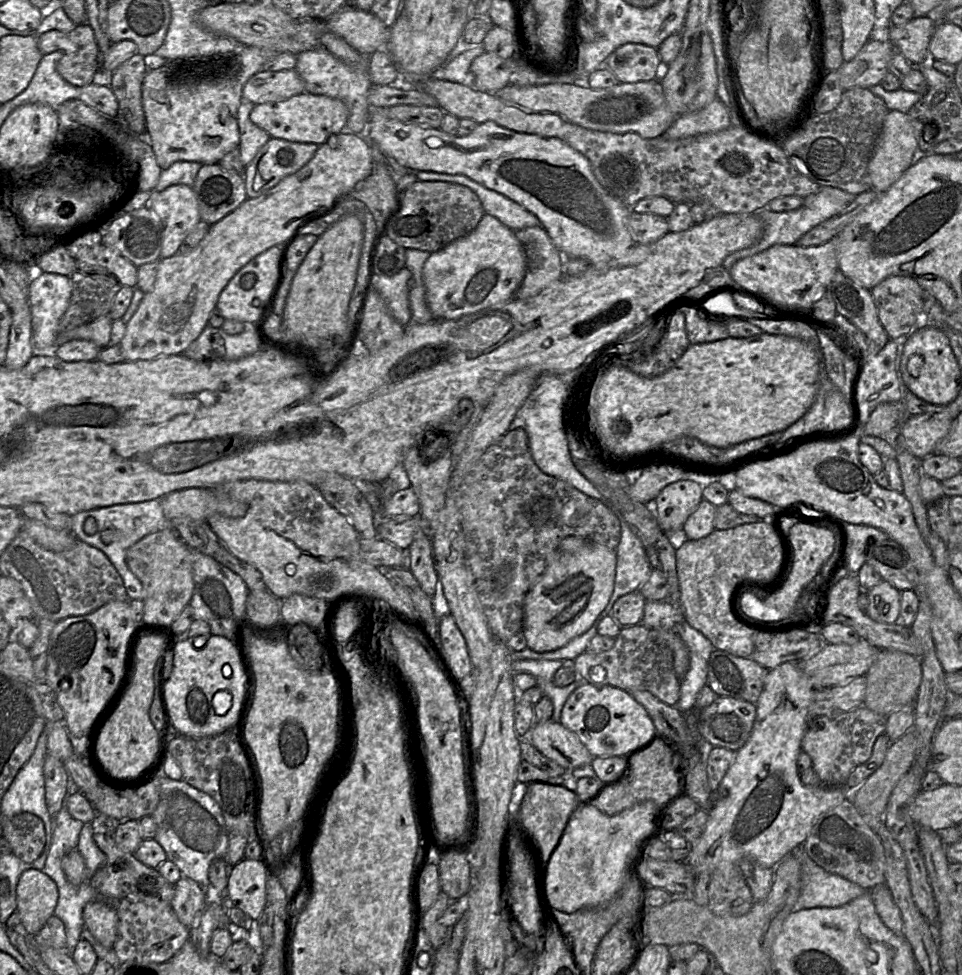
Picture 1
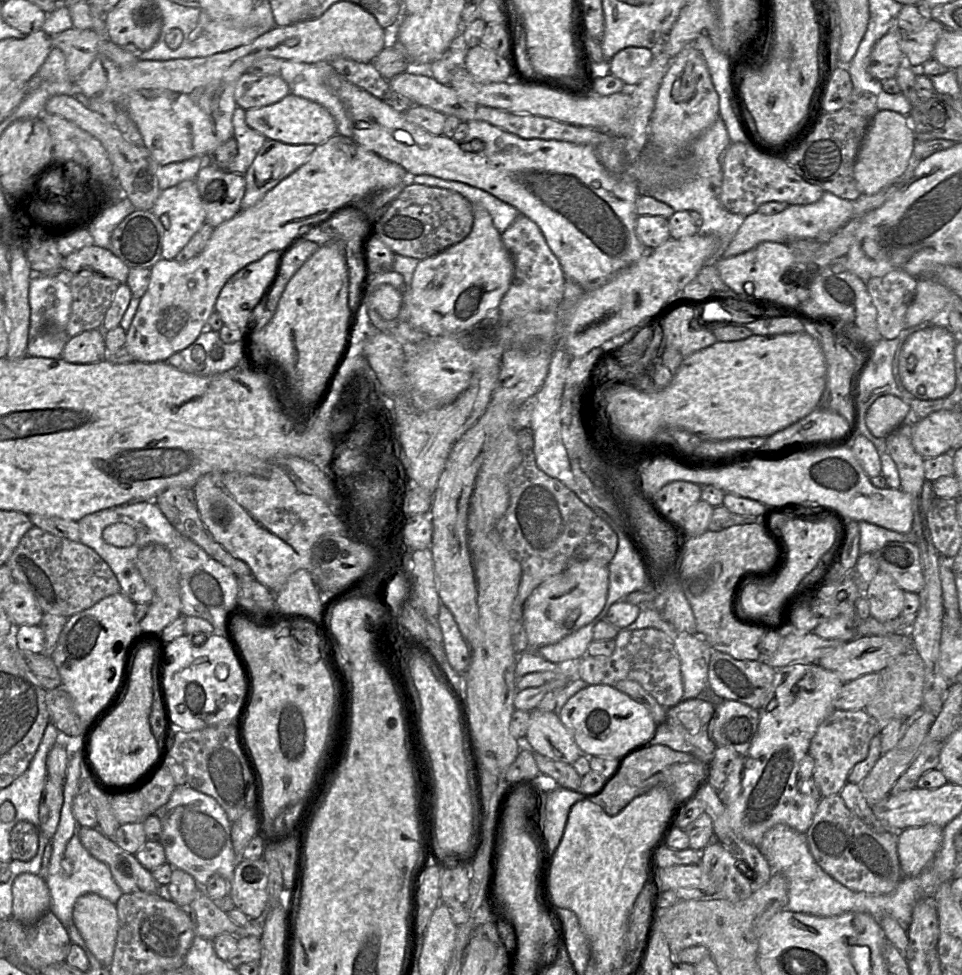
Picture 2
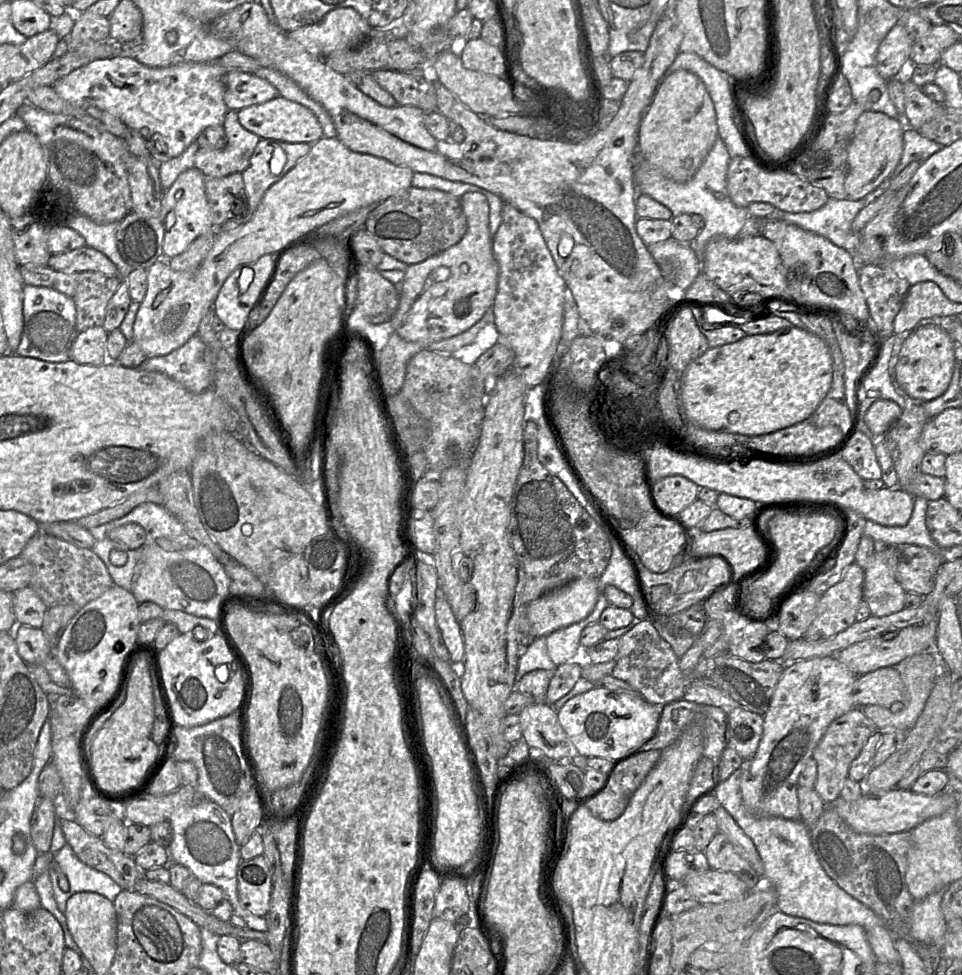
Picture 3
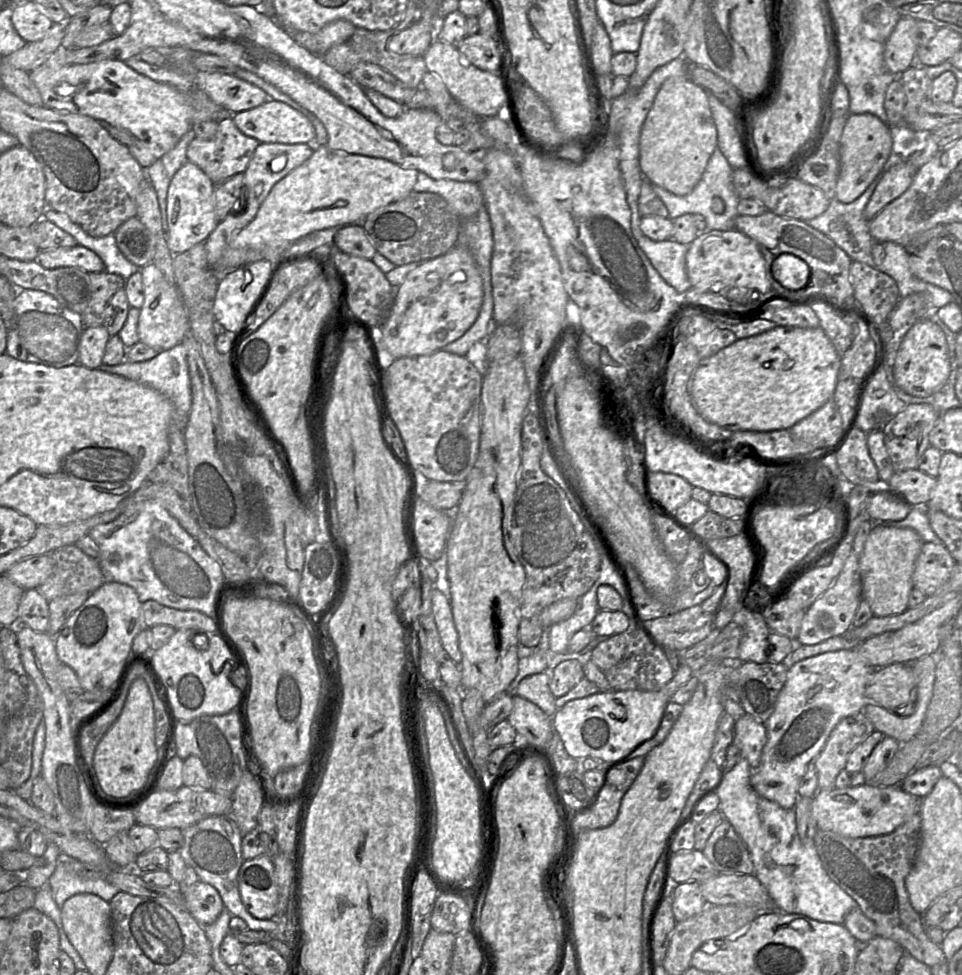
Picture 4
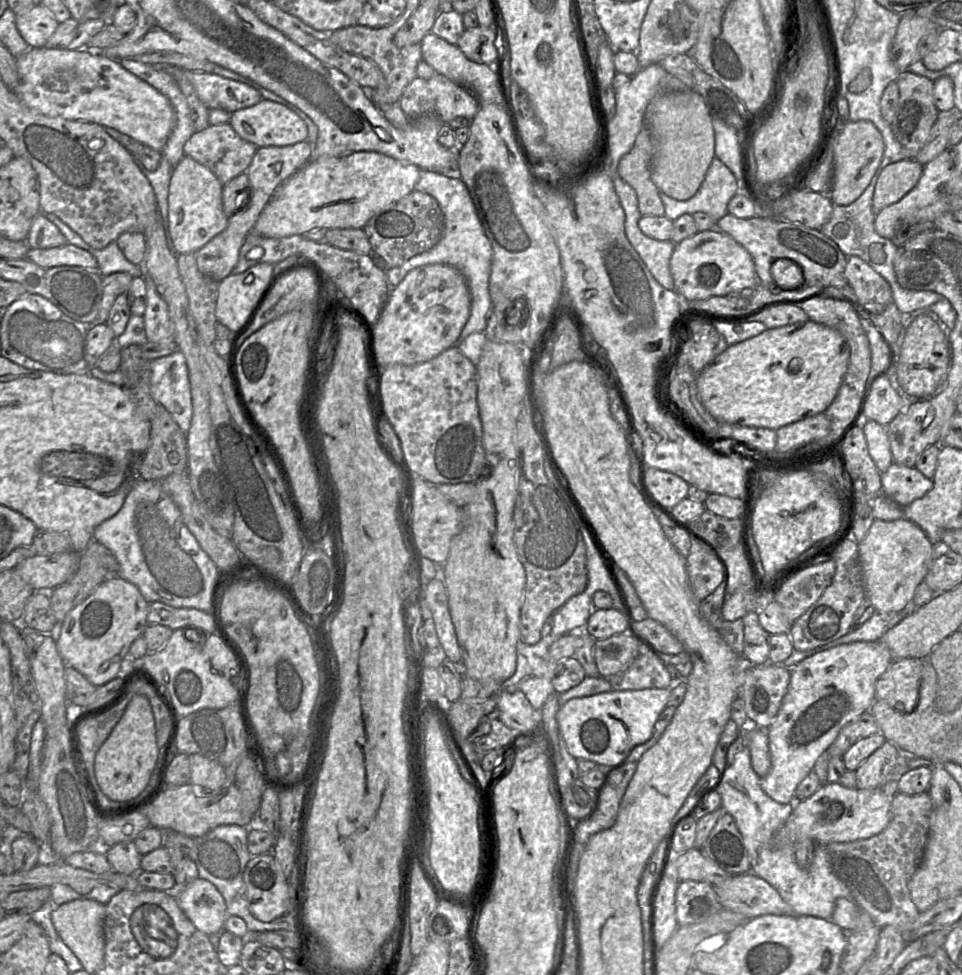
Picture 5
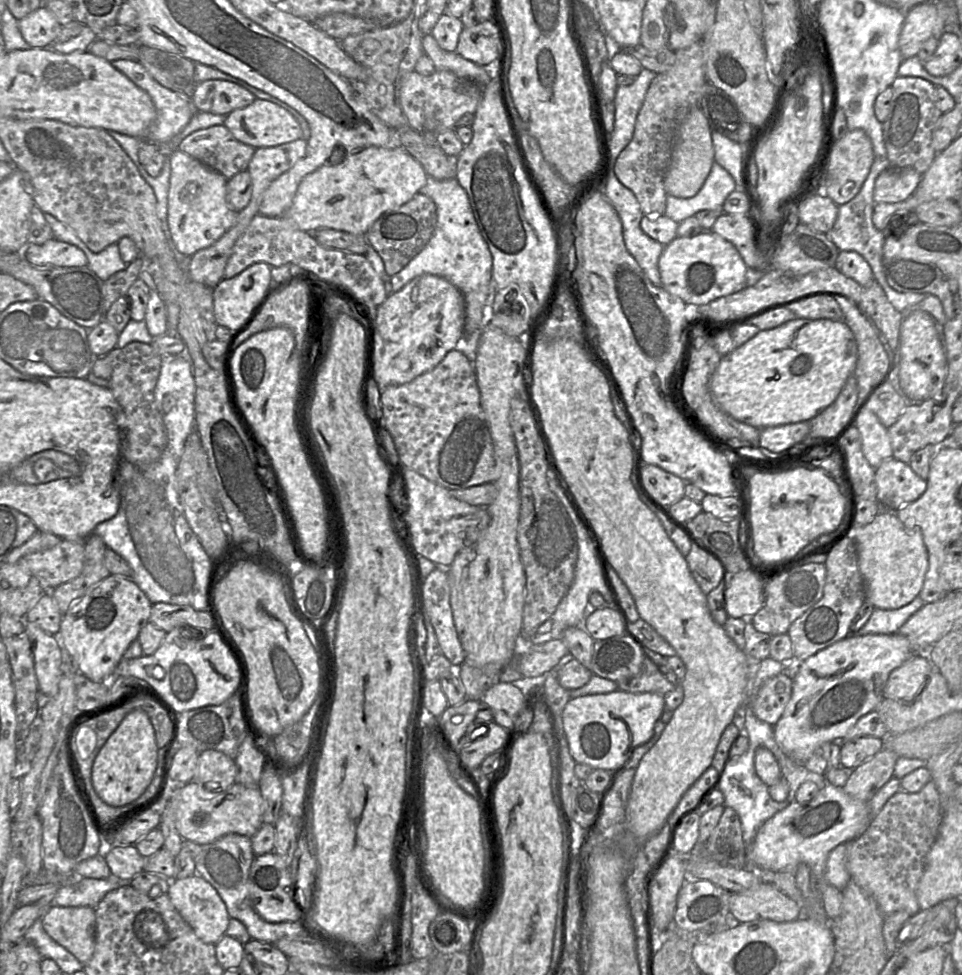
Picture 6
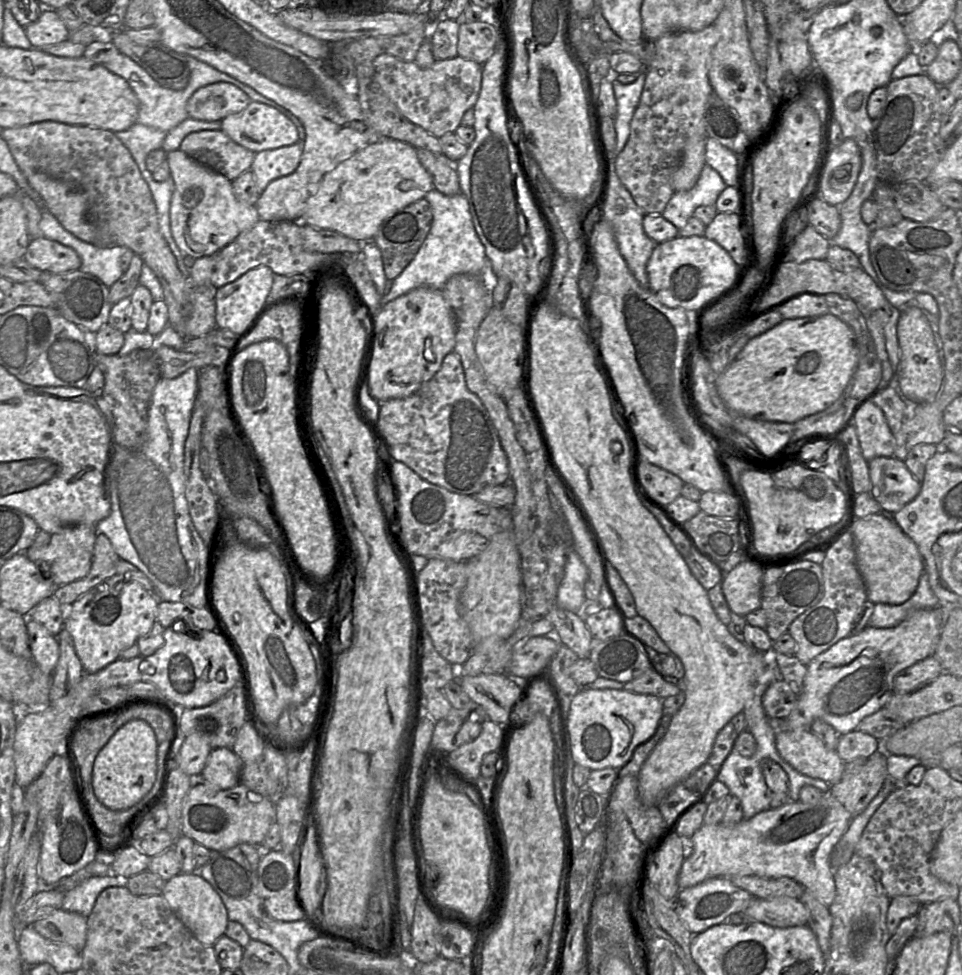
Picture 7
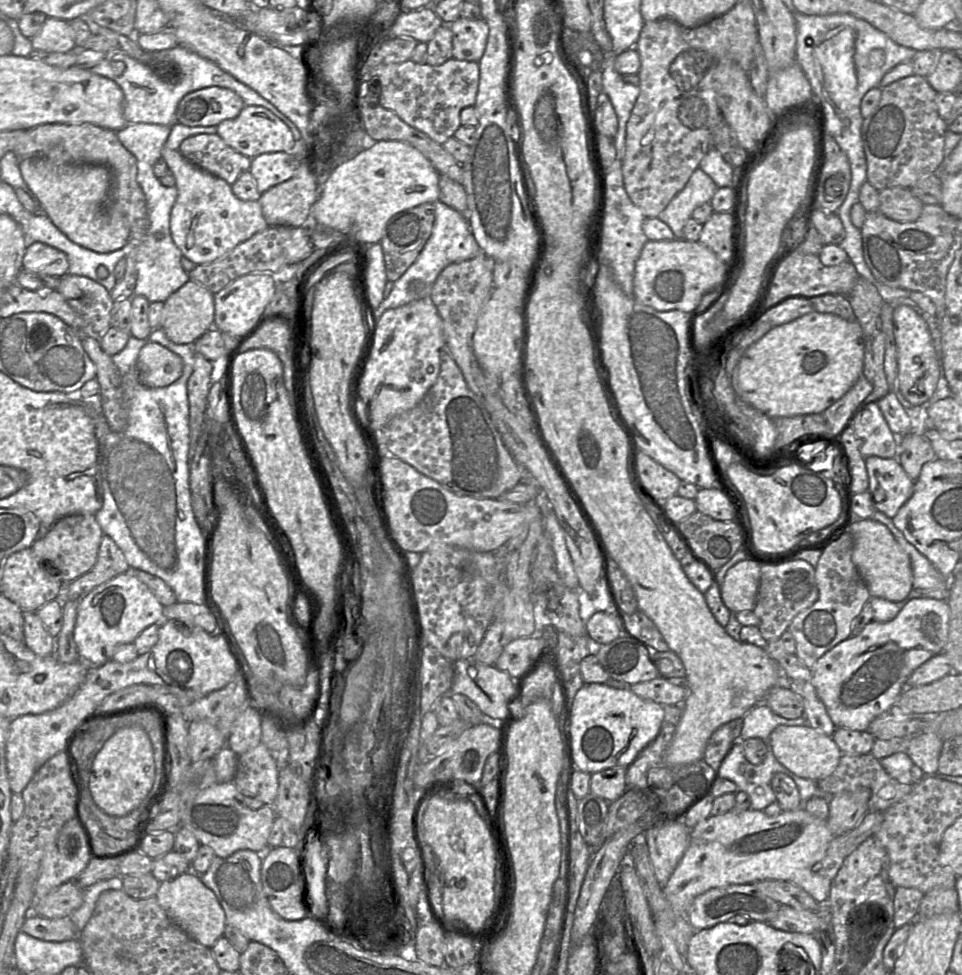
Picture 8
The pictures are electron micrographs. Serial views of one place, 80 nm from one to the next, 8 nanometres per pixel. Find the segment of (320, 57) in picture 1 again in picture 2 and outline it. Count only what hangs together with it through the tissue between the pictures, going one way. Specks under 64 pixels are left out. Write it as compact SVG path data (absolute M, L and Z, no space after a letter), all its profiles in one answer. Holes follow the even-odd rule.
M284 61L279 76L288 84L290 94L325 107L335 120L337 134L352 137L351 119L338 97L325 86L325 77L332 73L336 70L330 62Z

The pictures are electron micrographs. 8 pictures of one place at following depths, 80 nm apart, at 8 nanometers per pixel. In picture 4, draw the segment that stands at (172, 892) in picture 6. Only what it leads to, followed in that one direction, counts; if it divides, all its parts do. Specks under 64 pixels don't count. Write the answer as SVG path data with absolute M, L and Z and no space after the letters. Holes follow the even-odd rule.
M198 881L184 893L185 908L201 925L212 924L224 909L218 891L210 884Z

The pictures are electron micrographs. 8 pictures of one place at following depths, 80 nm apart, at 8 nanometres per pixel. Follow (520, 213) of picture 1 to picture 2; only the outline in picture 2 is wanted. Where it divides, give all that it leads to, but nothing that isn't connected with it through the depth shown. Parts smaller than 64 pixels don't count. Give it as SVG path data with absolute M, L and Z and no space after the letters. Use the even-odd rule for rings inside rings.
M419 174L413 175L413 183L449 189L462 194L472 204L480 204L489 212L493 225L500 233L504 232L520 215L515 207L487 191L463 182L445 180L428 174Z

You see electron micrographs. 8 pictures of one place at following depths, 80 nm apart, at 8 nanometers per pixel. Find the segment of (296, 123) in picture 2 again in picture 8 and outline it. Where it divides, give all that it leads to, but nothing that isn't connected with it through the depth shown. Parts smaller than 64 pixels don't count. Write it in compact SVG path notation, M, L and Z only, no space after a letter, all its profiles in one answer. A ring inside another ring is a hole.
M255 105L245 106L237 117L220 122L216 134L228 146L251 159L263 153L289 153L295 145L290 128L270 110Z

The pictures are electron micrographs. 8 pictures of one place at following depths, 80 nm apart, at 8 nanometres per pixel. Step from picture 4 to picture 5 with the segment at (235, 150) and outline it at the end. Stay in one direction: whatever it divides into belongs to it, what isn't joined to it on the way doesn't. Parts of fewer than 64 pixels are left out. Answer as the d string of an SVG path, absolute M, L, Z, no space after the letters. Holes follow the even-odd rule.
M229 123L209 126L203 131L195 132L185 143L183 152L208 168L225 185L230 180L245 173L258 147L242 139Z

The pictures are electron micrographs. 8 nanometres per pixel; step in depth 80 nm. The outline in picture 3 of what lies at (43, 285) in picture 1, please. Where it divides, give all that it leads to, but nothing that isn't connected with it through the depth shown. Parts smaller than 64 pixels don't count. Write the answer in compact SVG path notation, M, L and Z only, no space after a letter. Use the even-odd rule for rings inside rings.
M24 285L23 330L16 355L47 362L70 359L70 348L77 336L76 306L72 297L48 287Z

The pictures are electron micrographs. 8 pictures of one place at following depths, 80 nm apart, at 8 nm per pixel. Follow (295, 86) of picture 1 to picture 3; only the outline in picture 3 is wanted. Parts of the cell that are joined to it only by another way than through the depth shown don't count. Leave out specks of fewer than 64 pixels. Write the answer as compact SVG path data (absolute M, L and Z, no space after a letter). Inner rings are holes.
M228 71L224 76L224 85L224 103L228 110L238 111L279 96L270 82L252 73Z

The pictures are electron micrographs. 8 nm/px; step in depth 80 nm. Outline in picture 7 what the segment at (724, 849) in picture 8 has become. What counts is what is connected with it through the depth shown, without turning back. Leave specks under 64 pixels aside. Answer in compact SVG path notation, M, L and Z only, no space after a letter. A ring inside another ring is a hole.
M828 792L824 793L816 803L787 802L780 808L768 809L751 819L743 819L734 826L726 826L722 823L703 824L691 838L693 852L684 859L678 874L678 886L680 889L685 889L710 878L730 878L732 876L788 877L803 888L810 890L821 903L829 907L836 896L831 854L849 828L852 819L853 816L834 798L831 792Z

